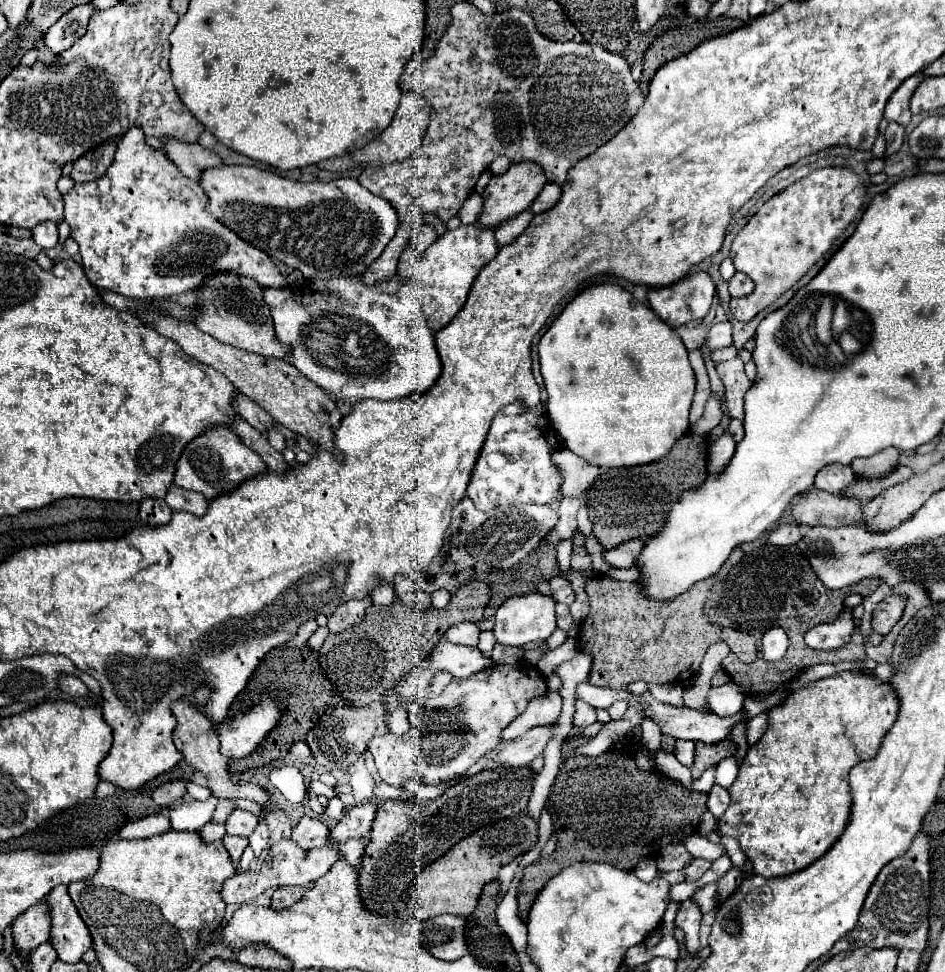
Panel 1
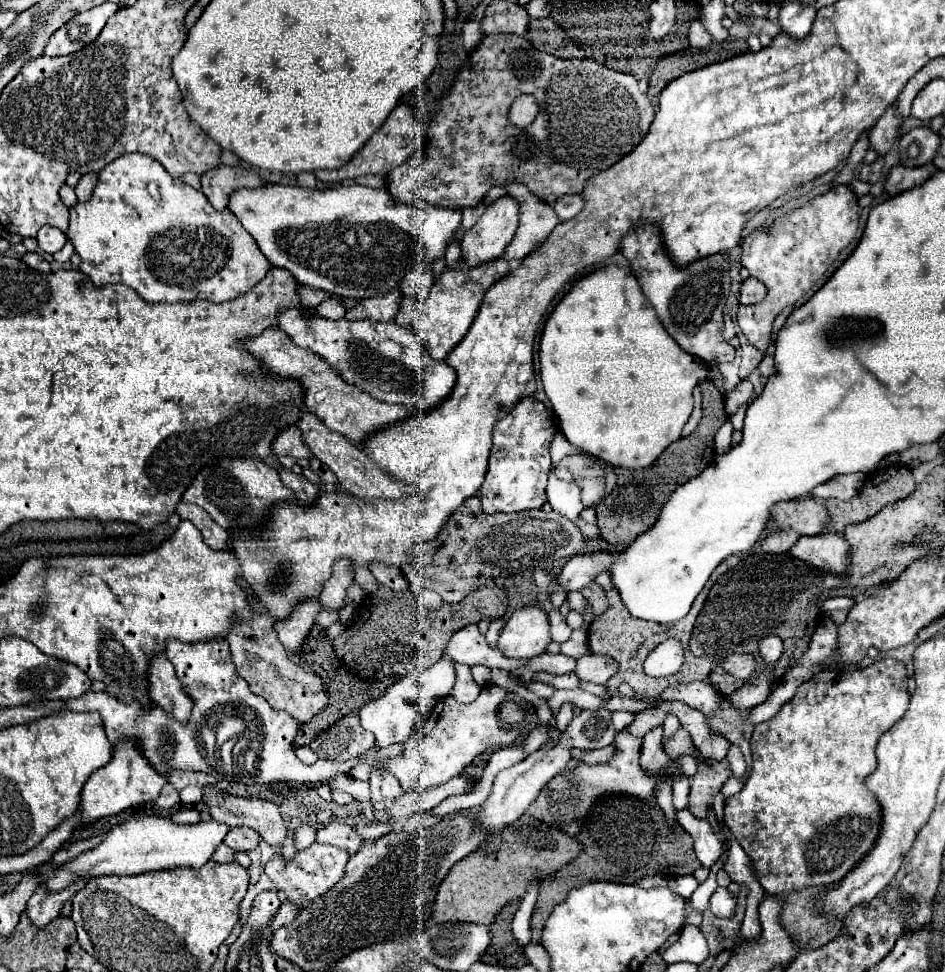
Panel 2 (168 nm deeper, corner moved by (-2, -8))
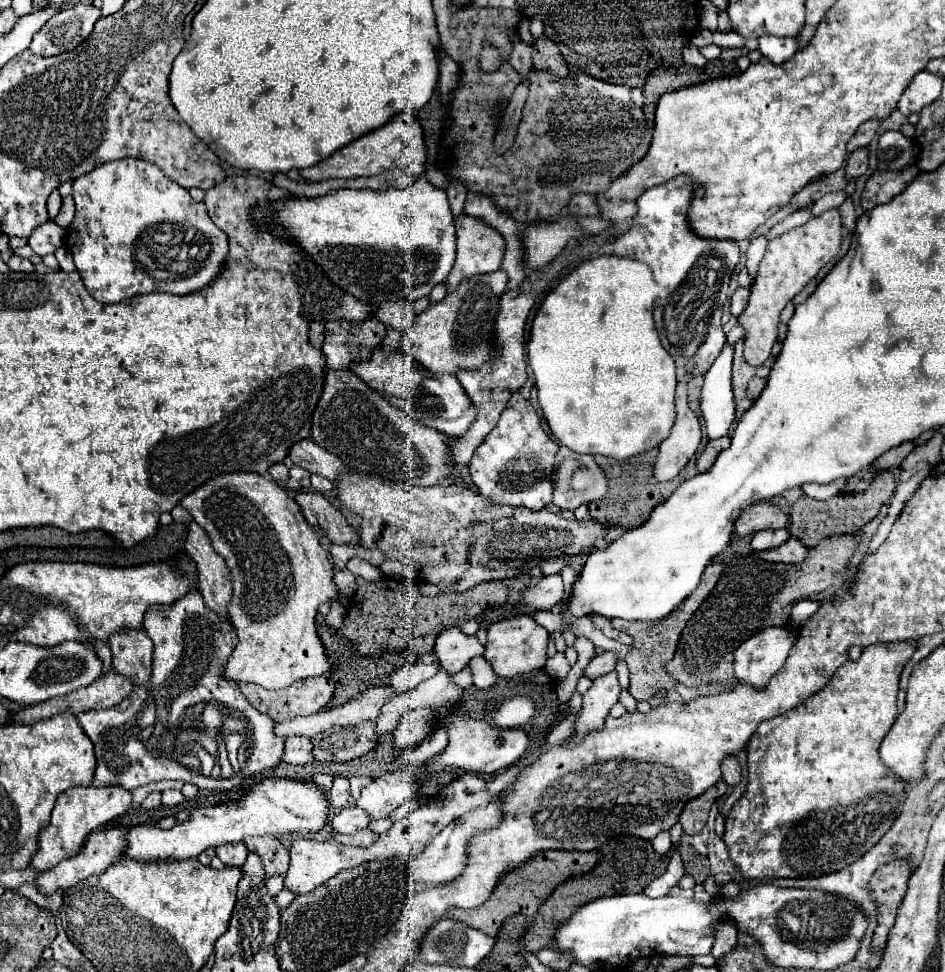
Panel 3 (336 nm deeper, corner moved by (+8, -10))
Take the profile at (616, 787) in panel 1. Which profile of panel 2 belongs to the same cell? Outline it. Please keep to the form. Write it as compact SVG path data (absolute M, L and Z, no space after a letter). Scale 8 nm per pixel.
M611 796L599 802L599 818L595 806L593 814L589 816L577 840L583 844L583 852L563 870L541 880L539 900L531 918L531 934L535 944L541 944L543 924L551 914L551 908L555 908L555 904L561 904L567 898L567 892L571 892L571 888L577 888L579 884L589 884L591 880L635 884L639 878L661 874L661 872L667 878L675 878L675 876L693 874L697 868L701 868L701 862L697 860L693 850L691 834L685 832L681 826L677 830L669 828L665 814L659 810L659 806L655 808L645 804L643 800L629 798L629 796L623 798Z

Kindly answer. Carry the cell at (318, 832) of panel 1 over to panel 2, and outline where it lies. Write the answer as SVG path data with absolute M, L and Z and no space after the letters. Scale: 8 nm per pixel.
M331 822L331 824L317 830L317 842L319 844L333 844L333 846L345 848L347 852L355 854L365 840L363 840L363 836L357 834L357 830L353 826L343 824L343 822Z

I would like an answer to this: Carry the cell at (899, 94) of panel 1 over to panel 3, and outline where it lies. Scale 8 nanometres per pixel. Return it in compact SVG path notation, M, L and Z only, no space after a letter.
M859 148L859 150L849 154L845 176L847 178L857 178L857 176L865 174L867 168L869 168L869 148Z

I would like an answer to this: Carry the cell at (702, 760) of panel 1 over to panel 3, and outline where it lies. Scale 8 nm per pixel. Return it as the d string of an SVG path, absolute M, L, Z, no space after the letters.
M707 790L701 796L691 798L683 808L679 822L683 824L683 830L687 834L699 834L703 830L703 826L707 824L707 816L711 810L711 804L717 800L719 796L715 796L715 790Z

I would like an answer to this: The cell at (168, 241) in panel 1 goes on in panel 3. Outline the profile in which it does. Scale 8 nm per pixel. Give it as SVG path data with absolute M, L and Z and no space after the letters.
M139 158L105 162L97 170L73 180L73 200L77 212L67 228L65 248L73 254L83 286L97 302L121 302L149 292L187 296L213 284L225 268L229 258L227 234L211 222L203 202L195 202L187 188L167 178L151 162Z

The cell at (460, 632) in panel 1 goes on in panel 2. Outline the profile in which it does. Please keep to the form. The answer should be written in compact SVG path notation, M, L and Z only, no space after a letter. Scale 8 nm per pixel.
M465 626L459 632L455 632L445 648L445 656L459 664L467 666L485 664L489 668L503 669L509 673L530 662L530 660L505 658L497 648L487 644L485 636L479 632L477 626Z

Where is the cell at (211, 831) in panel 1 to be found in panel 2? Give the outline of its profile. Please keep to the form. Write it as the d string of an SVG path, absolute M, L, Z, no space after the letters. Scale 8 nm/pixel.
M159 816L133 818L133 820L127 820L119 826L115 826L97 848L93 848L85 854L79 854L75 860L63 864L59 868L41 864L39 866L41 884L45 884L51 892L55 892L55 890L67 888L81 876L87 876L87 878L103 876L103 874L127 876L127 874L145 874L145 872L153 872L153 870L181 868L181 866L201 868L211 858L215 848L223 842L227 832L229 832L227 824L217 822L217 820L181 826L169 818L159 818Z

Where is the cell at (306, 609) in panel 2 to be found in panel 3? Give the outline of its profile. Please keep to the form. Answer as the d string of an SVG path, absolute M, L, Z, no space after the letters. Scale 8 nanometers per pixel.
M231 472L207 480L181 500L181 506L209 534L213 548L227 560L233 574L233 600L229 604L231 622L237 630L237 646L229 656L225 676L235 682L255 682L269 690L291 686L295 680L321 676L331 670L325 648L315 632L317 608L337 596L333 580L333 560L319 544L317 534L305 522L301 508L271 478L255 472Z

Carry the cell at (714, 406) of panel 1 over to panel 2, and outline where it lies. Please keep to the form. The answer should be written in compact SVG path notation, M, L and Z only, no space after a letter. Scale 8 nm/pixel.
M749 380L739 382L733 392L725 394L725 410L729 414L733 414L739 406L743 406L747 400L751 400L751 394L753 394L753 384Z

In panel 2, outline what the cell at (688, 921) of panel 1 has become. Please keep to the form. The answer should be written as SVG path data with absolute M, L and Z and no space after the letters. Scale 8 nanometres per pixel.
M711 868L707 880L703 884L699 884L699 888L693 892L693 896L691 896L691 908L695 908L695 910L707 910L709 908L709 898L713 896L715 890L717 890L717 880L715 880L715 870Z

